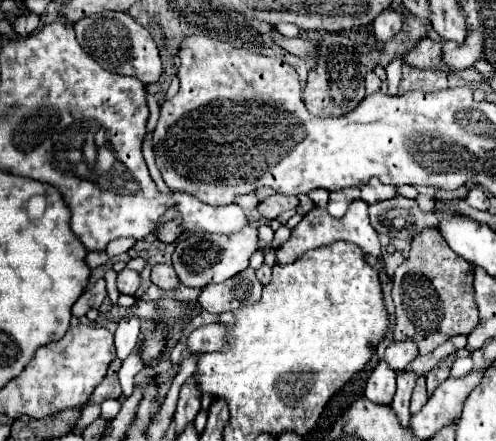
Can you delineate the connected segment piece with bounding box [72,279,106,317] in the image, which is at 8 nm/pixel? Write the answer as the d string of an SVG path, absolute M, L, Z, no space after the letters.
M98 279L92 289L84 291L84 293L80 295L80 299L78 299L78 301L74 303L74 307L72 307L72 313L74 313L76 317L82 317L82 315L86 315L88 309L92 309L92 307L98 309L104 299L106 299L106 283L104 283L104 279Z

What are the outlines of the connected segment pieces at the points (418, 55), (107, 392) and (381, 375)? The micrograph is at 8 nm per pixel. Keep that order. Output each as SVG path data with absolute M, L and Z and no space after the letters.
M428 37L420 39L418 45L408 53L404 55L404 59L414 65L414 67L422 67L422 69L442 69L442 61L440 61L440 47L442 43L436 43Z
M114 359L114 361L110 363L108 373L106 373L102 385L96 387L96 391L92 393L92 397L88 399L88 403L102 403L102 401L106 401L106 399L116 399L116 397L120 397L120 383L118 383L120 365L122 365L120 359Z
M380 359L376 369L372 371L368 385L366 385L366 399L374 401L374 403L392 403L394 391L396 391L396 371L390 369L390 365Z

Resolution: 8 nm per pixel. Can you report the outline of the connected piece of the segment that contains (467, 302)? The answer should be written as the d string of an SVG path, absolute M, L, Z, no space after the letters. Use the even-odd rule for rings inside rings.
M432 229L422 231L422 235L414 237L408 259L396 269L396 273L392 277L392 299L394 299L394 307L396 307L396 315L398 315L396 327L394 327L394 337L398 337L398 339L412 337L418 343L420 353L430 353L438 345L442 345L446 339L450 339L452 335L458 335L458 333L468 335L480 321L478 307L474 303L472 281L474 281L474 267L470 263L464 263L464 259L460 259L448 247L448 243L446 243L446 239L442 239L440 231L432 231ZM422 325L428 327L426 341L422 341Z

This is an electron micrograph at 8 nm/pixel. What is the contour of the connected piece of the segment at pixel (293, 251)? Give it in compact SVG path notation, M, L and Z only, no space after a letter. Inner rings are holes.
M356 199L350 209L346 211L346 215L342 219L334 219L326 209L320 209L320 207L314 207L306 217L302 217L302 221L294 227L290 239L282 245L282 249L278 251L276 255L276 261L278 263L292 263L300 253L304 251L310 251L310 249L316 249L316 247L322 247L322 245L330 245L330 243L336 243L336 241L348 241L348 243L354 243L358 245L366 255L374 255L374 257L380 257L380 241L378 241L378 235L374 231L374 227L370 225L370 219L368 219L368 203L362 203L362 199Z

